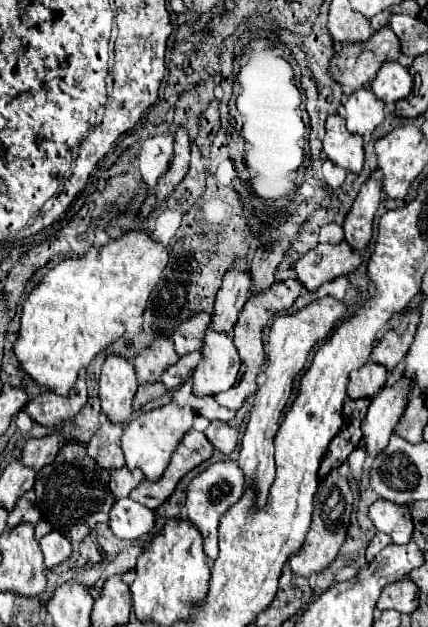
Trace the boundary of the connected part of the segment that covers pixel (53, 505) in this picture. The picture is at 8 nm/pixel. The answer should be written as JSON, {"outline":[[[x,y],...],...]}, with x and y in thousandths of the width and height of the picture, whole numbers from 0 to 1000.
{"outline":[[[159,705],[136,721],[131,734],[84,756],[84,801],[121,845],[136,845],[164,864],[187,864],[229,833],[252,833],[266,794],[252,778],[252,750],[234,746],[182,705]]]}

